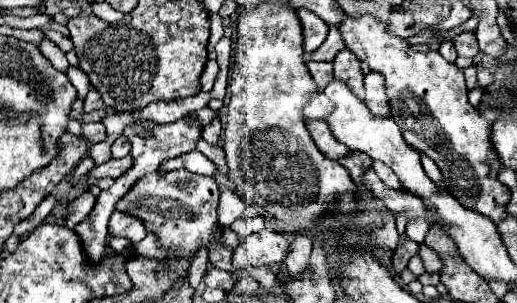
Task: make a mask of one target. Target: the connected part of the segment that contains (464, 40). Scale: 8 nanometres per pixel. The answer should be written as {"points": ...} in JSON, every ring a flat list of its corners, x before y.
{"points":[[461,33,453,39,453,43,455,43,455,49,457,49,459,57,475,57,477,51,479,51,475,33]]}

